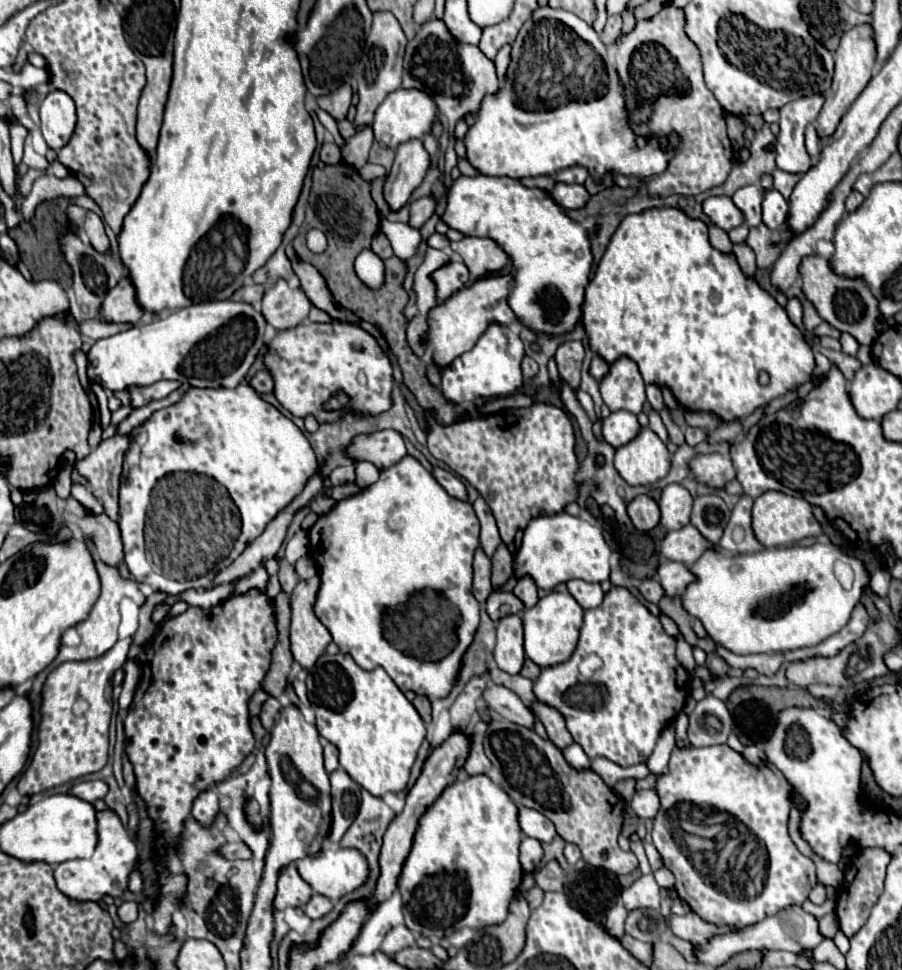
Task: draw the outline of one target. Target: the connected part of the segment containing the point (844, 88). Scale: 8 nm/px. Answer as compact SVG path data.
M861 24L855 26L851 30L847 30L841 38L841 44L837 48L837 58L835 58L835 76L833 76L833 86L827 94L825 106L821 110L821 114L817 116L815 124L817 124L817 136L819 138L827 138L829 134L833 134L833 130L837 128L837 122L843 118L845 110L849 110L849 106L855 102L855 98L861 94L861 90L867 86L867 82L873 78L875 72L875 44L871 40L873 30L869 24Z

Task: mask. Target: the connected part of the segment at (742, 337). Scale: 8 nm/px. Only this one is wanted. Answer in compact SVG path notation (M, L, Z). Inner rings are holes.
M649 208L625 216L585 292L581 322L589 348L607 364L621 356L633 358L645 384L667 386L689 412L711 412L721 422L745 420L773 398L785 396L805 382L817 386L823 380L813 378L813 350L785 308L755 278L745 276L733 252L725 254L711 246L703 220L689 218L679 208ZM759 370L771 376L767 386L759 386Z

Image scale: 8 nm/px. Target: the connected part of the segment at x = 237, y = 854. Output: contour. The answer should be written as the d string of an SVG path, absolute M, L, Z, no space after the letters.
M241 840L239 842L233 842L233 844L227 844L221 848L223 856L229 858L229 860L237 860L237 858L243 858L243 860L251 860L251 851L247 845Z

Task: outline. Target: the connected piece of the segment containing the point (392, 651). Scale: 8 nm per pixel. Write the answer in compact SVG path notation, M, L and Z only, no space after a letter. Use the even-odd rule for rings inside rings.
M405 456L399 464L381 470L381 478L375 484L337 502L335 508L321 516L309 530L309 554L321 570L315 614L331 632L339 650L343 654L351 654L363 670L381 666L401 692L413 690L427 698L443 698L449 694L461 668L461 656L479 626L479 604L471 594L473 552L477 548L479 522L473 514L473 506L449 496L417 458ZM417 590L423 590L423 596L433 596L435 606L429 604L429 608L423 608L415 626L405 626L403 634L395 632L395 636L385 636L381 622L383 612L399 610Z

